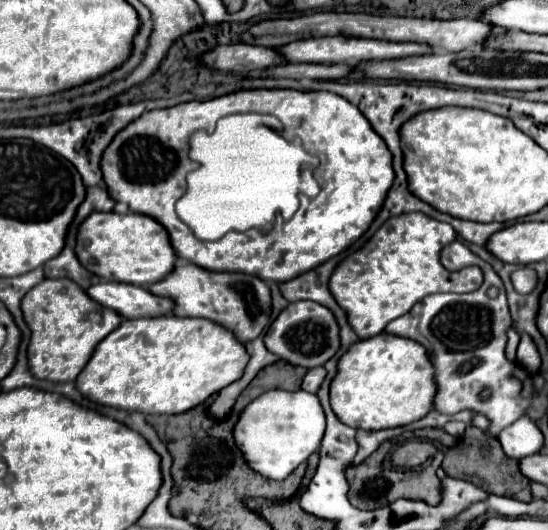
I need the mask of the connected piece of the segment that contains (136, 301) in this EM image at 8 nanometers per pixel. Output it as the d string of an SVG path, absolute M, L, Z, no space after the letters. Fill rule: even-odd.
M100 282L86 290L94 302L114 310L118 316L132 320L132 318L156 318L156 316L170 316L174 310L174 302L162 296L154 296L148 290L122 284L122 282Z

